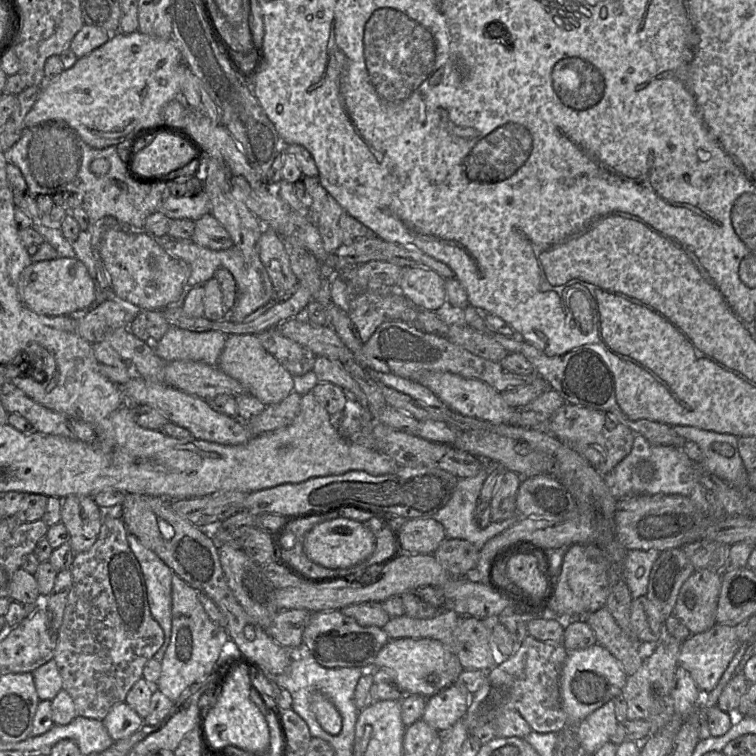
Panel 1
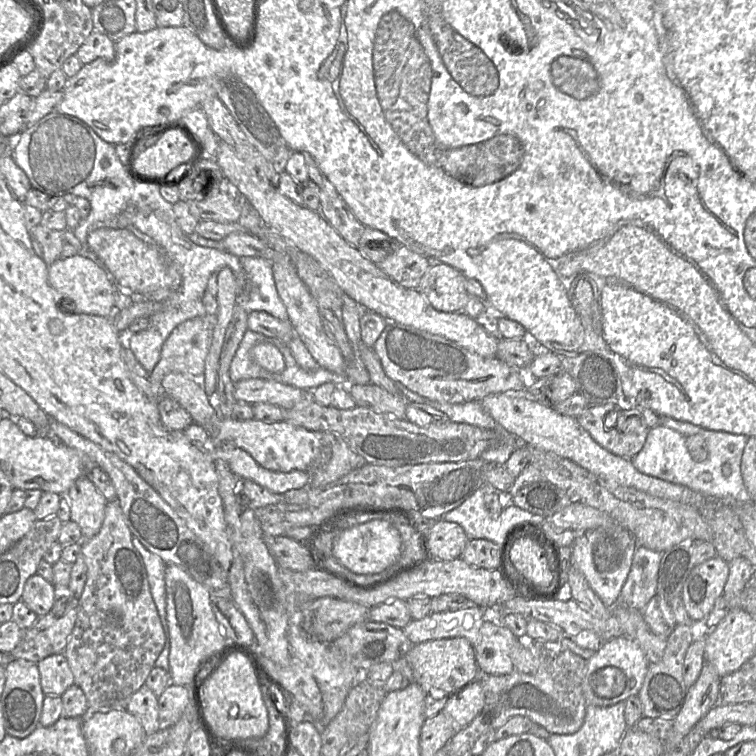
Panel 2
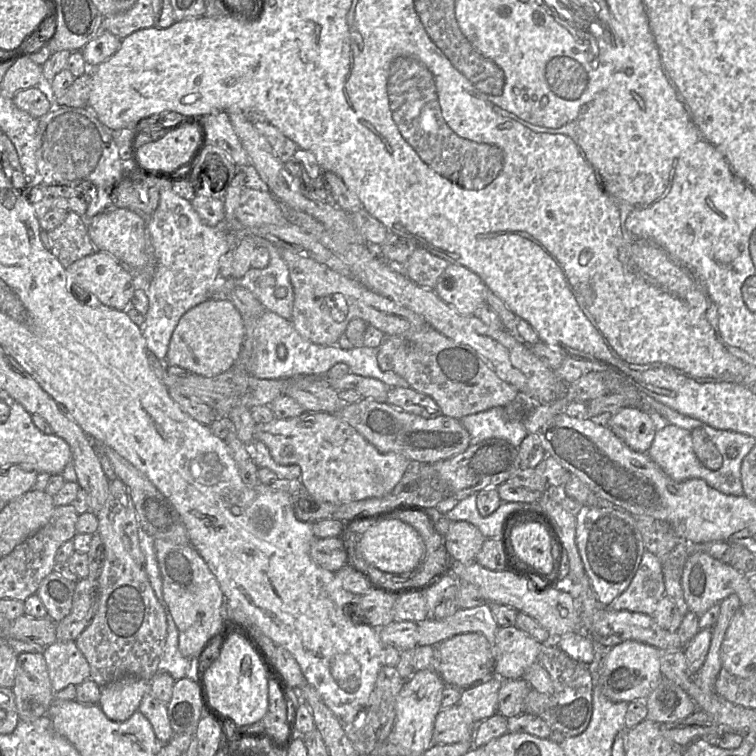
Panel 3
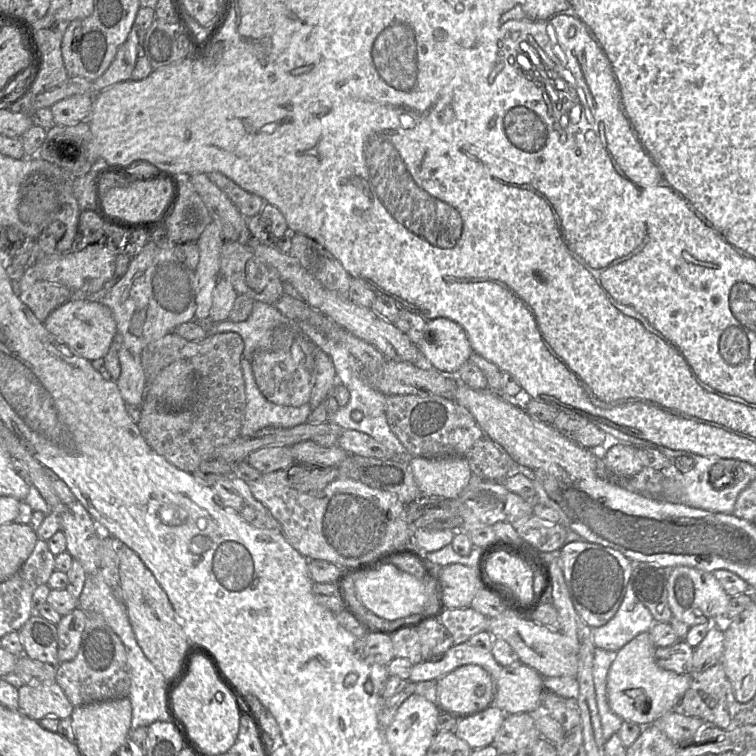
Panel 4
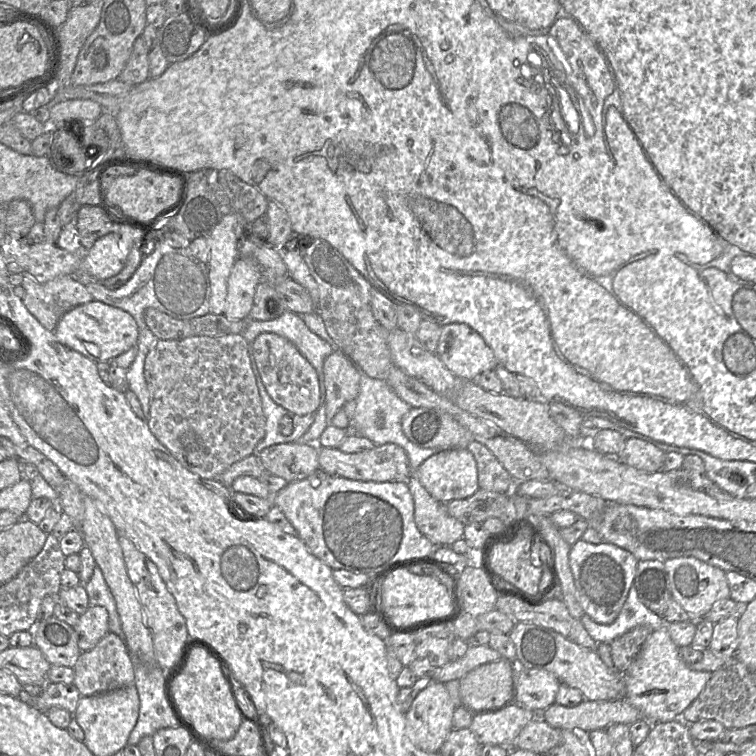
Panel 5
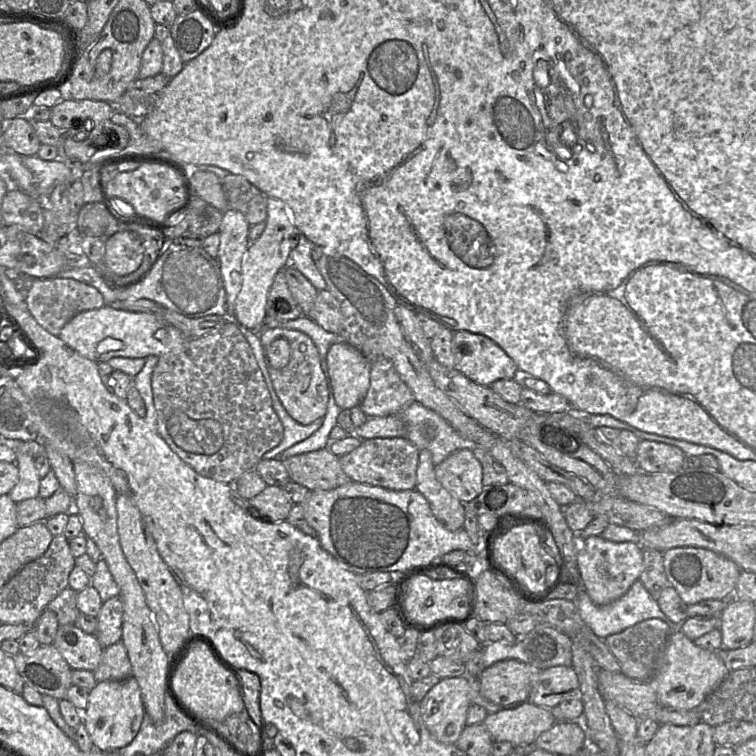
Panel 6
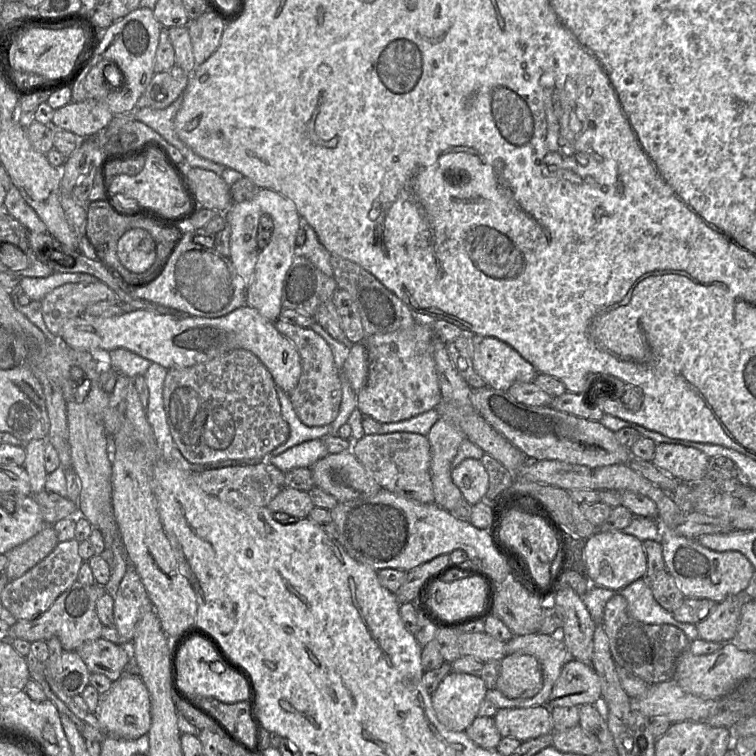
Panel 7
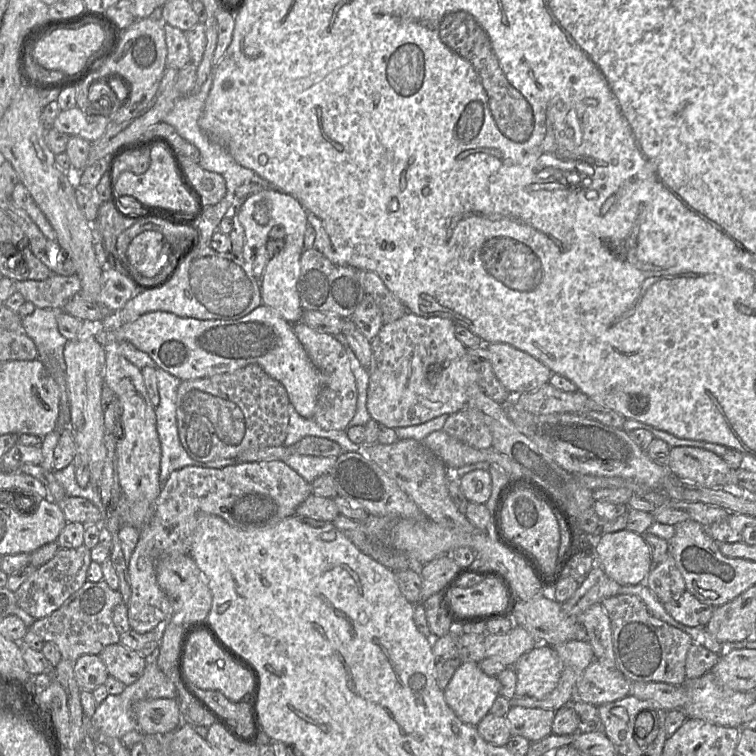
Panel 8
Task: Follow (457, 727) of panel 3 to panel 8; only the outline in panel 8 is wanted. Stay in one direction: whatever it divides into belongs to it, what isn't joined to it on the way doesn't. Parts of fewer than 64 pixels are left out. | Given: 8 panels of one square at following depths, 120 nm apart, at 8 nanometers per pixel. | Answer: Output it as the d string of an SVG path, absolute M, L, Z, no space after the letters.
M511 707L505 716L512 736L522 736L530 742L552 734L555 711L542 708Z

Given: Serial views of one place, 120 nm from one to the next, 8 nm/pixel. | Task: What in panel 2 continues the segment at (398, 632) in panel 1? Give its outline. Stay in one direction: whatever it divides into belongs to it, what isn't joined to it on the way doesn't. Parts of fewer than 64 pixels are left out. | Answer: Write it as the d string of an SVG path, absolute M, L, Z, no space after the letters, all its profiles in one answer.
M473 605L454 611L434 612L422 619L411 619L402 629L411 644L452 637L464 637L471 644L477 644L479 642L480 627L486 618L486 610L481 606Z

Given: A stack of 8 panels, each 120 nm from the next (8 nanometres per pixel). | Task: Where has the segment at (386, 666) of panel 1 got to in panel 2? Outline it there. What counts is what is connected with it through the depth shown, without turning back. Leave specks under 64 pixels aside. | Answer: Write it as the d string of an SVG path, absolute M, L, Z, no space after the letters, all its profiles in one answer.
M464 637L434 639L411 644L405 650L403 658L412 668L413 681L428 693L453 694L481 675L473 645Z

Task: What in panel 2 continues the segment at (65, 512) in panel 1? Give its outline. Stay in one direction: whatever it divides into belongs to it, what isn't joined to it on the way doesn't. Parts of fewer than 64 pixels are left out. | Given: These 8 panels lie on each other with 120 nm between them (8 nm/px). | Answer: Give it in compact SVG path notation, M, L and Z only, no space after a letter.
M88 475L79 477L66 494L59 495L67 497L70 505L70 521L80 527L83 541L94 537L102 526L108 501Z

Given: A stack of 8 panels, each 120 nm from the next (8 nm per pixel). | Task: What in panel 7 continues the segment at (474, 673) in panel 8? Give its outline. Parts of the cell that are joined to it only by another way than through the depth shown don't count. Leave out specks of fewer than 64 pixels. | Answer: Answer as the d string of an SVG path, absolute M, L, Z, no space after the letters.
M451 671L431 694L438 720L449 730L465 731L478 716L487 690L480 676Z

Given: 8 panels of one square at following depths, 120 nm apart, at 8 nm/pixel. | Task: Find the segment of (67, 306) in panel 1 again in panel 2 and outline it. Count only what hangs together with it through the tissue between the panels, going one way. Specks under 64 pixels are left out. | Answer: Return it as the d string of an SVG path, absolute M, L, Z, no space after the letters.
M79 253L56 260L48 266L48 281L57 292L59 300L61 297L68 297L75 301L76 309L73 314L109 317L116 310L117 285L109 280L106 271L90 253Z

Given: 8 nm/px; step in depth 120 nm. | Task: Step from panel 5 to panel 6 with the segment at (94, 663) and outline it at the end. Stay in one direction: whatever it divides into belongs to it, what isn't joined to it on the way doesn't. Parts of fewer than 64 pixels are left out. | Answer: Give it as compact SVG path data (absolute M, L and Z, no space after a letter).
M122 641L103 649L101 661L93 674L97 683L132 676L132 666Z

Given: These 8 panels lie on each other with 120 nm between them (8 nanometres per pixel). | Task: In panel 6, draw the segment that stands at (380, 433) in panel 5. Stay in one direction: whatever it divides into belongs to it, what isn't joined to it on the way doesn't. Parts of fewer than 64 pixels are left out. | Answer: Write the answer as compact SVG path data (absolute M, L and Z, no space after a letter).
M412 402L398 414L407 425L406 438L419 451L427 449L434 465L460 449L474 451L476 443L456 432L449 423L419 402Z

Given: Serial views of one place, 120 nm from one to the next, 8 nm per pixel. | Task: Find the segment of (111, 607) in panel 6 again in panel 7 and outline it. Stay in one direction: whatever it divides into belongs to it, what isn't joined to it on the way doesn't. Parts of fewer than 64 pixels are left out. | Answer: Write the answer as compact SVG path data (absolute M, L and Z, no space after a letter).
M128 561L126 574L114 598L114 627L126 640L132 640L142 615L154 606L135 568Z

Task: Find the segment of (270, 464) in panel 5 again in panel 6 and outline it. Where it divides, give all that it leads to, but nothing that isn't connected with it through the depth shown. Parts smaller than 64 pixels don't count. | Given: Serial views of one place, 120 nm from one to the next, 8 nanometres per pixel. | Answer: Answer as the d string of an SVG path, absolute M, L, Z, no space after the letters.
M328 447L295 455L282 462L291 481L310 491L332 490L351 481L342 470L339 457Z

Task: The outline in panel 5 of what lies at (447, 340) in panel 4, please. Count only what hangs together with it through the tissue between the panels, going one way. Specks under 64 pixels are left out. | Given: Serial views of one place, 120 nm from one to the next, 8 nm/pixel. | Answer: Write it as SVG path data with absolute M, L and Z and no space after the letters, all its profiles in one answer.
M464 323L441 326L435 354L447 369L464 380L473 381L480 373L499 365L481 335Z

